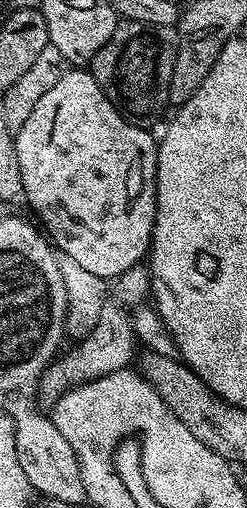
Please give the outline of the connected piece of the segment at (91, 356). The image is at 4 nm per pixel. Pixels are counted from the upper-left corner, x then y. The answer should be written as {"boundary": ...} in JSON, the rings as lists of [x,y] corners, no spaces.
{"boundary":[[[113,301],[106,302],[99,314],[98,324],[85,338],[73,347],[65,356],[54,358],[48,369],[41,375],[39,384],[39,399],[42,404],[53,405],[74,385],[89,383],[104,375],[124,371],[139,351],[137,336],[133,333],[133,320],[128,310],[124,311],[119,304]]]}

